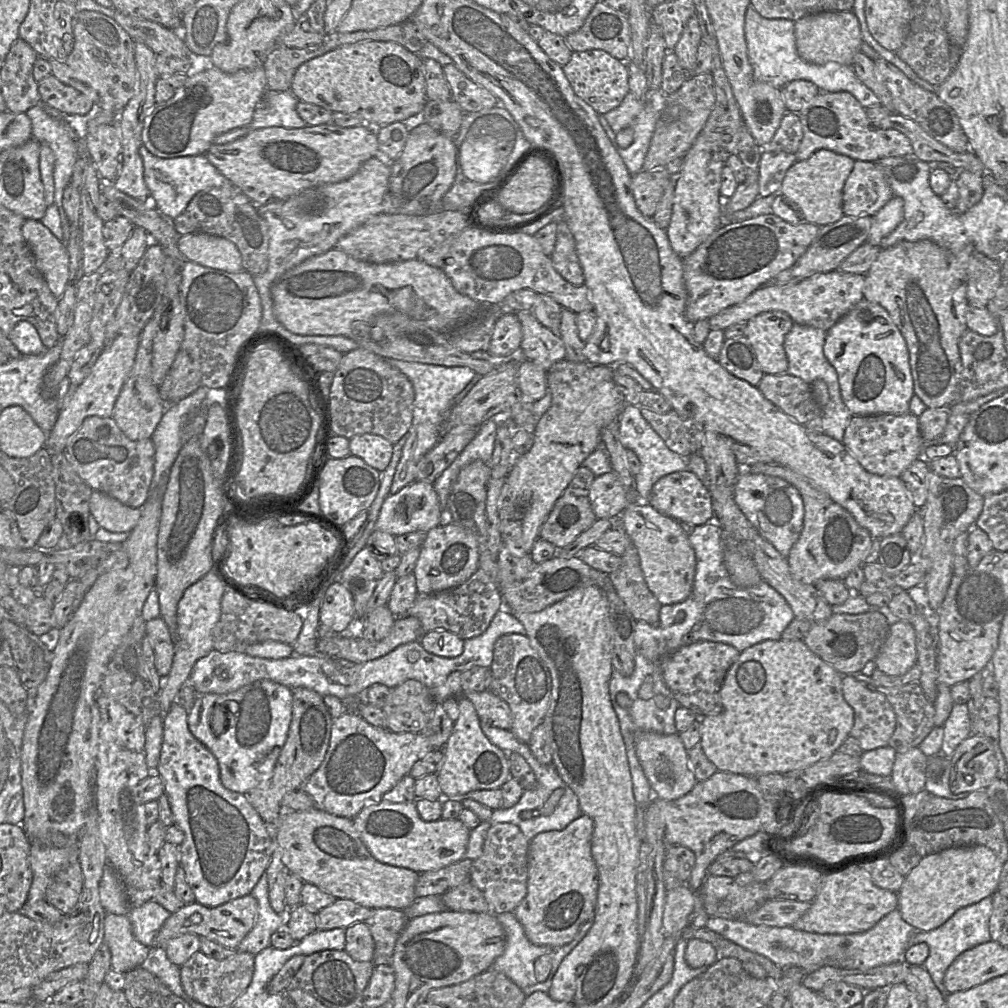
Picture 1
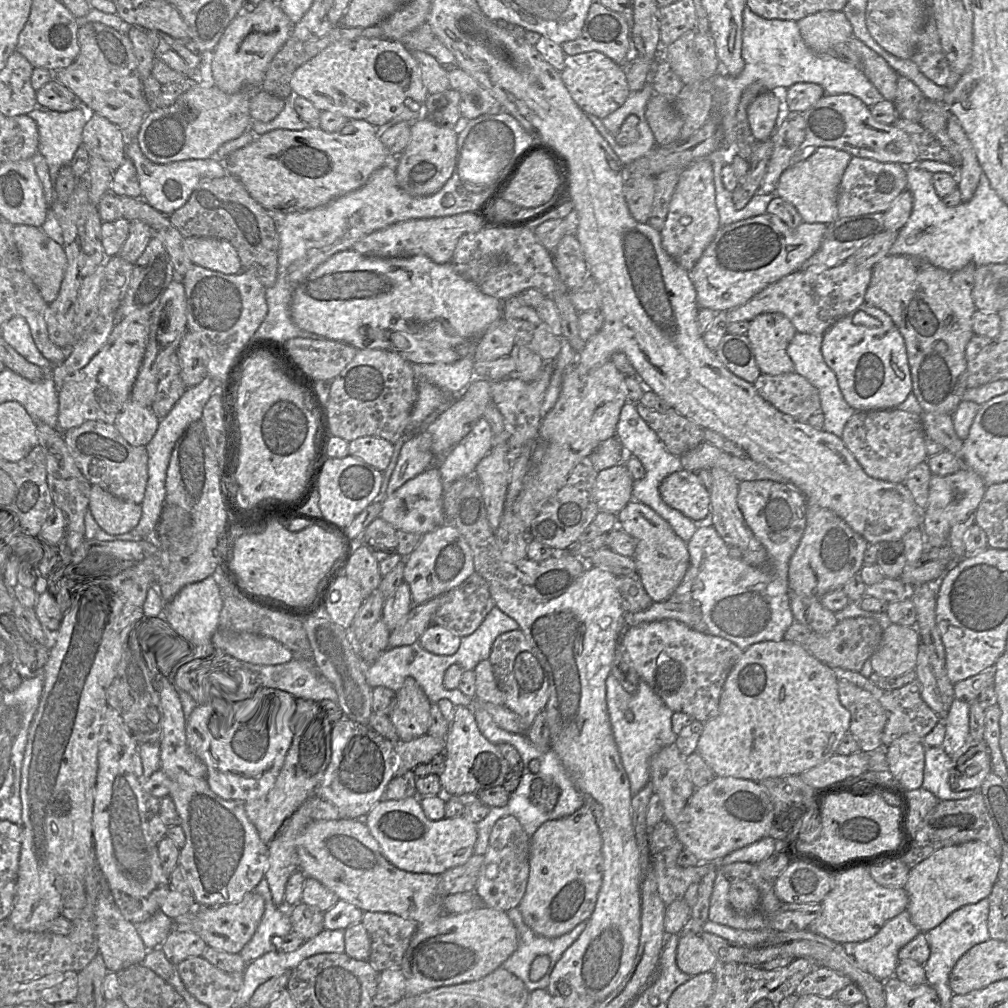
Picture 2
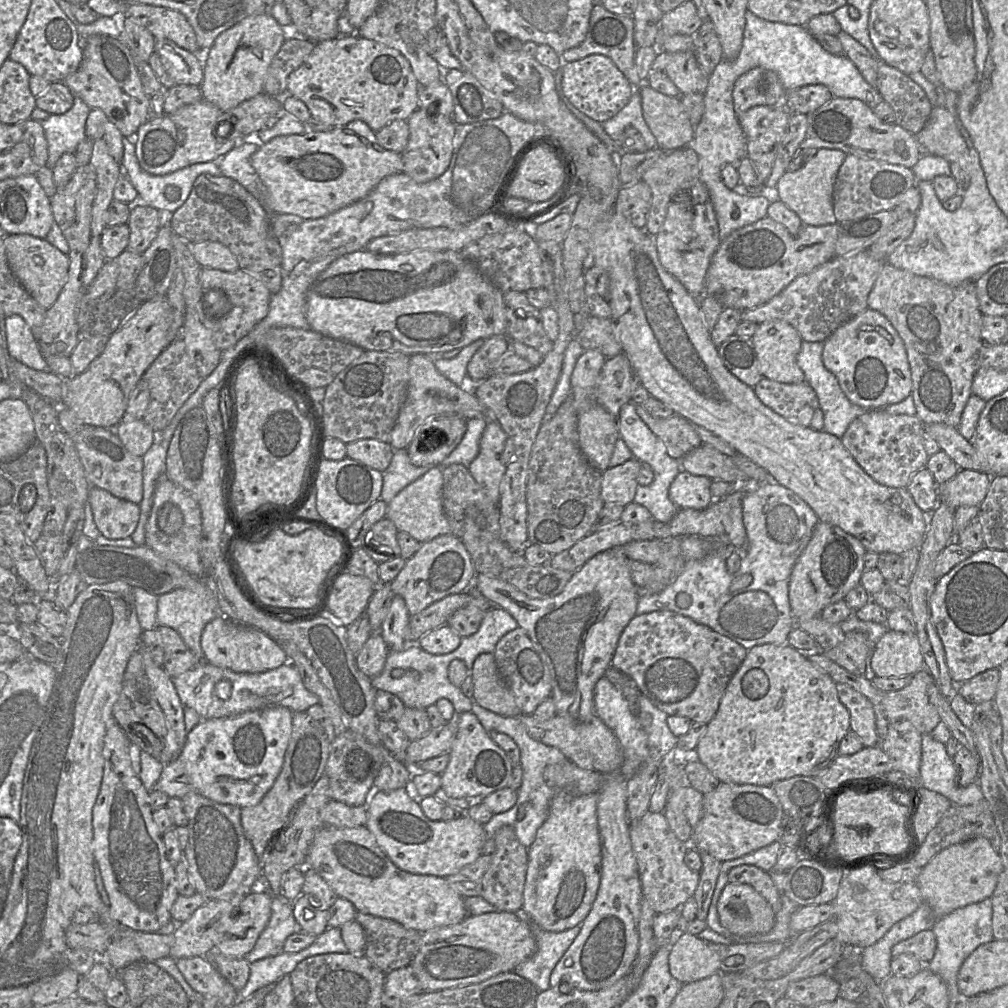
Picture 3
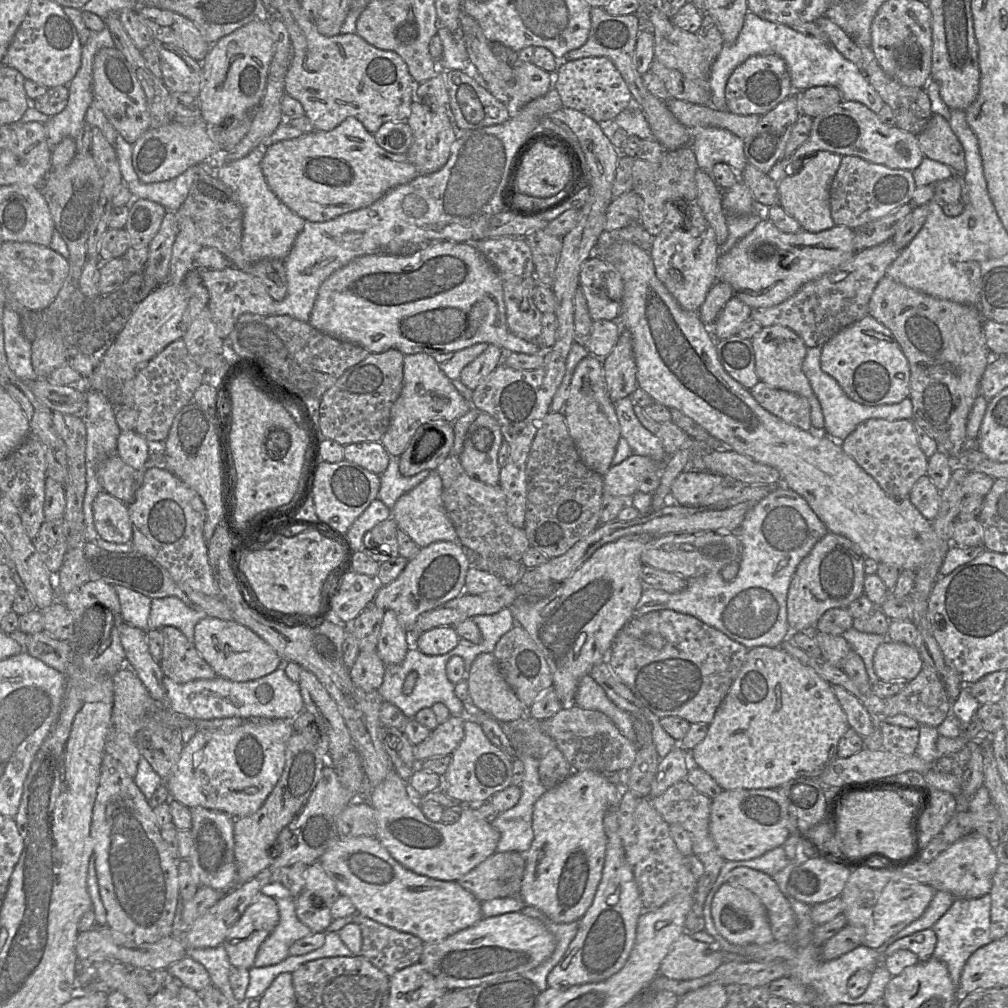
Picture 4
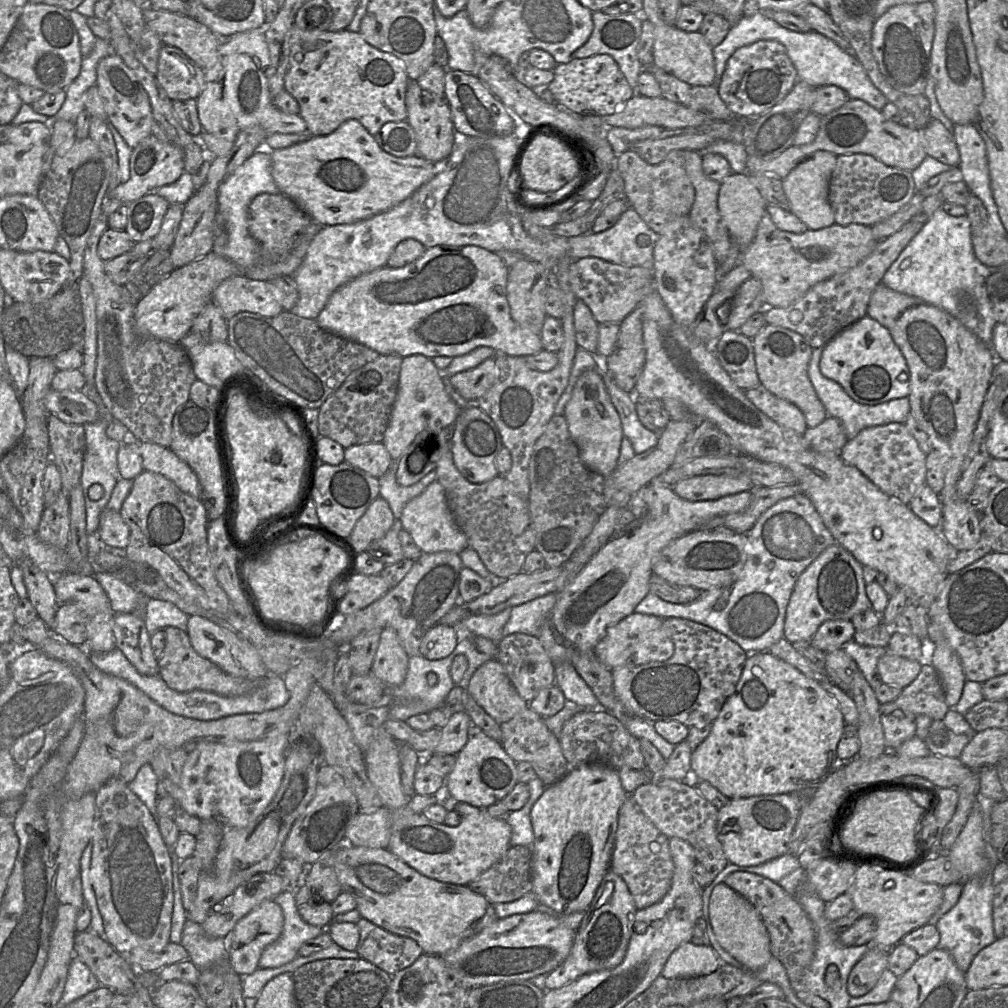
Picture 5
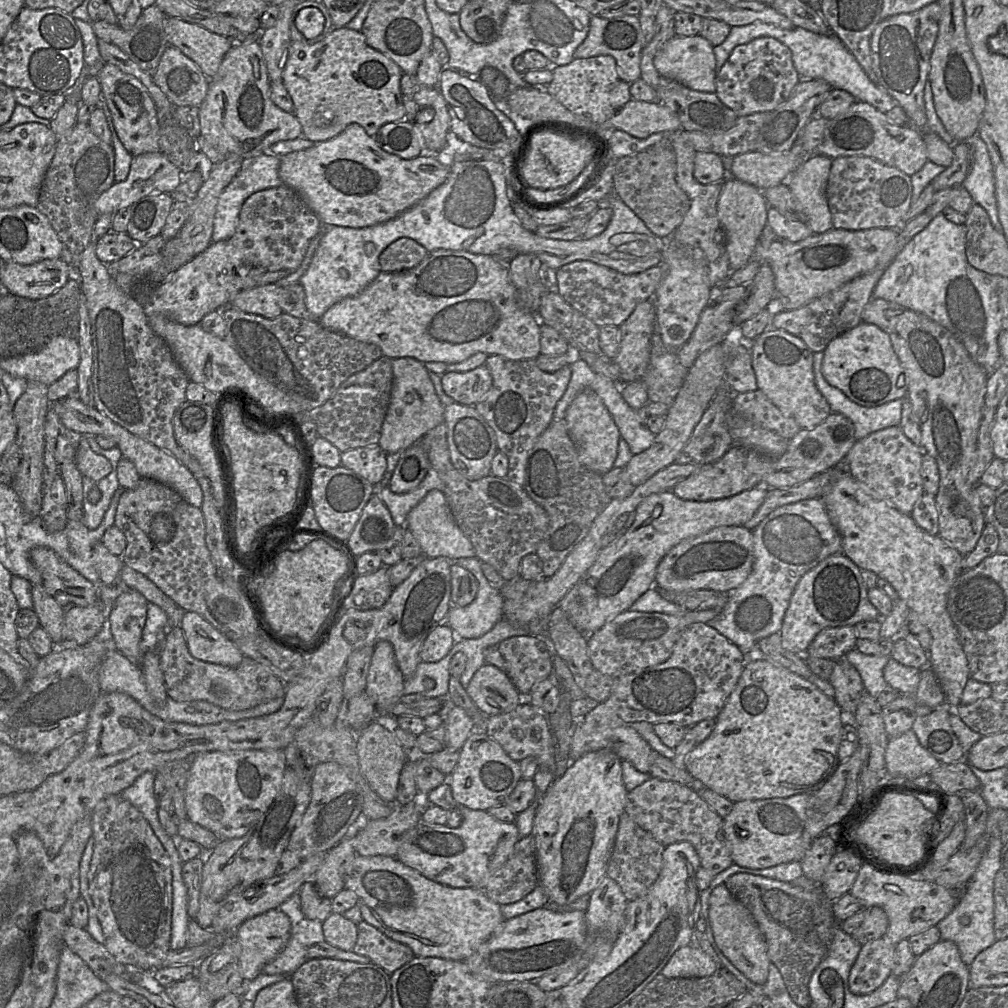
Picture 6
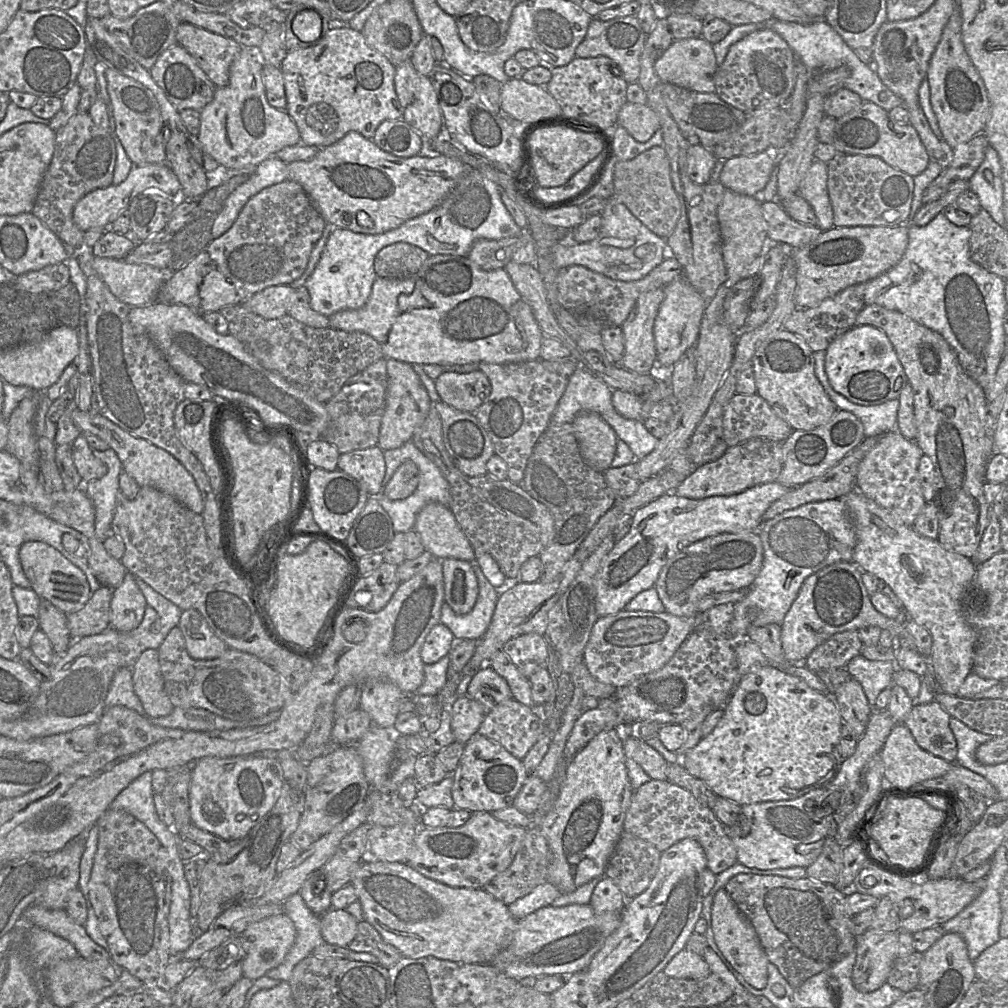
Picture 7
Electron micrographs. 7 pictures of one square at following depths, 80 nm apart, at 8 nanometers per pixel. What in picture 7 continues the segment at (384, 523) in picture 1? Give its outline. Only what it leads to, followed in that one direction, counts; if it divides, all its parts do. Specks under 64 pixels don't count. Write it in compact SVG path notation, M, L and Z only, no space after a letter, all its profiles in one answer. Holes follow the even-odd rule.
M438 502L425 505L416 516L414 531L435 559L475 560L474 549L448 506Z

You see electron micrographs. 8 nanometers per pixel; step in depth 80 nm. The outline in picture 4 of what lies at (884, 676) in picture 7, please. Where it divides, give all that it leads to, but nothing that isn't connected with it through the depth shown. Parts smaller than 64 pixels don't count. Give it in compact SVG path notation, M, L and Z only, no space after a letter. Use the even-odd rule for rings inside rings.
M852 627L843 633L843 637L852 650L863 659L870 683L878 682L879 678L874 671L874 655L878 647L888 640L887 635L862 633Z

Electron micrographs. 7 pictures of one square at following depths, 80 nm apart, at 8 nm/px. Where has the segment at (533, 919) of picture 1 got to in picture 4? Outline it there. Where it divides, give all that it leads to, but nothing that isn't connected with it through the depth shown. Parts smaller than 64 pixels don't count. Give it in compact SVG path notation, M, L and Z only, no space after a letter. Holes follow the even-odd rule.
M573 771L534 803L534 836L525 853L520 889L526 906L537 908L555 923L579 921L585 914L592 904L604 866L607 836L603 818L608 808L618 806L621 790L600 771Z

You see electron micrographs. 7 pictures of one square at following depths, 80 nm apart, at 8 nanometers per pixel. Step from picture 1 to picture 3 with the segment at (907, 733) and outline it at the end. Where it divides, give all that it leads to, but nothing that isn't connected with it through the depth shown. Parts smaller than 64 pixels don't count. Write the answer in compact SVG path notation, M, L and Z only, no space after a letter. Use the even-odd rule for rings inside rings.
M820 650L806 655L819 669L827 673L836 684L846 684L869 699L875 712L879 745L886 737L889 726L898 720L908 720L920 734L930 733L941 721L936 708L928 698L928 686L933 683L934 679L926 668L914 674L909 684L901 690L885 692L876 688L873 682L866 679L865 676L854 675L837 665L836 662L828 659Z

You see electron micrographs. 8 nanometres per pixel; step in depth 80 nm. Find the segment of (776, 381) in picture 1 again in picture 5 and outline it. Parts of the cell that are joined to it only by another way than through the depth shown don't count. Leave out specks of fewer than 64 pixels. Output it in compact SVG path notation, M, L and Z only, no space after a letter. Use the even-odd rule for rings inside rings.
M761 384L745 391L746 397L782 427L803 435L808 428L802 411L793 403L769 392Z

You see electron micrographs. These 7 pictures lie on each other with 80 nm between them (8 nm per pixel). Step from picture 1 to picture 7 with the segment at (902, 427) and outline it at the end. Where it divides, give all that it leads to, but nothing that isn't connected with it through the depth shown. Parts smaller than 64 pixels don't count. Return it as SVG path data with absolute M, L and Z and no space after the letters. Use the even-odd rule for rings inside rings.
M898 430L880 435L877 443L858 466L856 489L890 511L901 523L912 527L927 503L922 494L918 475L922 455L920 447L914 441L906 439Z

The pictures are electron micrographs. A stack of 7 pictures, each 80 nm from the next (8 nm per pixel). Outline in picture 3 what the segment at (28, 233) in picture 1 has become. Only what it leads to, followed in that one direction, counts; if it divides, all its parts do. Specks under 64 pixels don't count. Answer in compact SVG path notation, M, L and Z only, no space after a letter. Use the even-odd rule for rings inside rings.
M11 234L5 241L9 267L27 292L44 309L50 308L64 287L69 270L69 258L46 239L29 234Z

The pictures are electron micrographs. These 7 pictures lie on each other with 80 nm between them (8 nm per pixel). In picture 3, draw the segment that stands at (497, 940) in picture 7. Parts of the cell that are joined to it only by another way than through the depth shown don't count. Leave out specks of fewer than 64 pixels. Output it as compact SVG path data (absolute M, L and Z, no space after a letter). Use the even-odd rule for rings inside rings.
M323 826L315 835L311 846L309 848L308 857L306 860L306 866L314 869L331 887L331 889L338 895L338 897L349 900L357 910L363 914L370 914L376 917L386 918L394 920L402 924L406 928L415 929L420 932L426 932L434 928L445 927L460 923L468 916L468 912L464 905L464 898L460 896L449 884L449 881L445 877L439 877L435 875L422 875L414 874L404 871L397 867L387 854L382 850L376 841L374 834L367 828L367 826L359 826L353 828L336 828L332 826Z

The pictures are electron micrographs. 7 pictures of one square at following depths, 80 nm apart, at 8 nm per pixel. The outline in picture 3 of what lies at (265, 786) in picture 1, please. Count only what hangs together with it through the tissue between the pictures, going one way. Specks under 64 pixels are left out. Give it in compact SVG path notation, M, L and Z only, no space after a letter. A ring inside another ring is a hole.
M293 712L292 733L280 774L257 805L241 809L241 825L244 834L260 860L265 857L274 835L288 823L295 808L325 773L330 744L323 728L306 712Z

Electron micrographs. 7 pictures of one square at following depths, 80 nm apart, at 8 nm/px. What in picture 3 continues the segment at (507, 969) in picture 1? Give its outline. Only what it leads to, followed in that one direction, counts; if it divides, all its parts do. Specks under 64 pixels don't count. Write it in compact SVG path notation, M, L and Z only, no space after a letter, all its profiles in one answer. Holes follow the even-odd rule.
M523 908L515 914L529 925L536 941L536 951L513 972L533 983L538 992L545 991L550 988L552 970L579 934L581 924L561 932L551 932L535 924Z

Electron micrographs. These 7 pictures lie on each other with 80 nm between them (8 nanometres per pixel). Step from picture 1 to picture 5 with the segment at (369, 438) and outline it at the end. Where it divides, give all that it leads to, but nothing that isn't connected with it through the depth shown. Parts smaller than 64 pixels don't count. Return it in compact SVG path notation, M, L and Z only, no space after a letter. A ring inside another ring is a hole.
M381 442L354 445L344 450L344 460L380 479L389 469L391 456Z

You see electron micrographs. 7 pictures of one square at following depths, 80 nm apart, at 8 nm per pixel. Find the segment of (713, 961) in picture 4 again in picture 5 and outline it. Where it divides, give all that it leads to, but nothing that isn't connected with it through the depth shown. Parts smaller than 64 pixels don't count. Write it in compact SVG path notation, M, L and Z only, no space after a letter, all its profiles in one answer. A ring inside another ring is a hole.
M682 943L668 957L661 975L667 979L691 978L714 972L722 959L712 946Z

